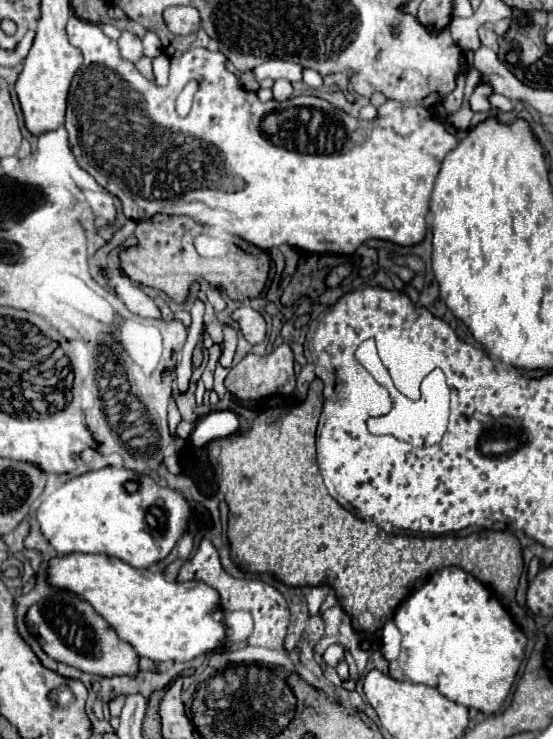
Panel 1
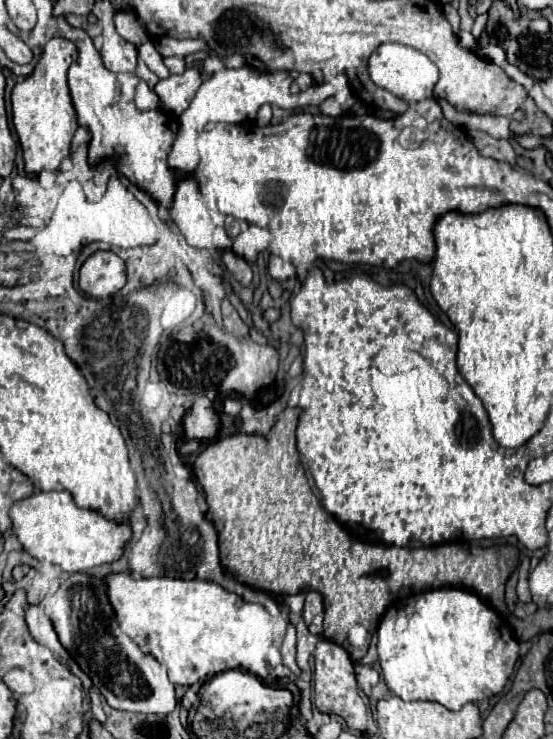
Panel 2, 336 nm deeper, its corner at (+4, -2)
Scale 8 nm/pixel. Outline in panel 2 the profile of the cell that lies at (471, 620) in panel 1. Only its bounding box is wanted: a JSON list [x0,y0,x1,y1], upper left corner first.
[378,588,518,710]

